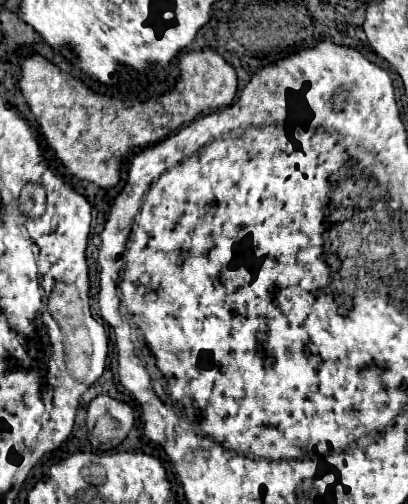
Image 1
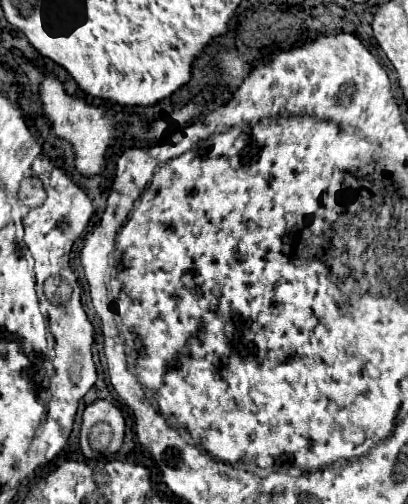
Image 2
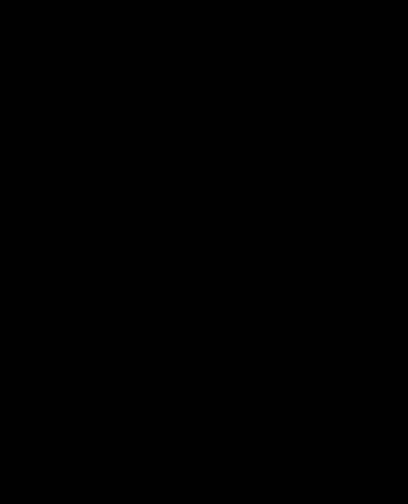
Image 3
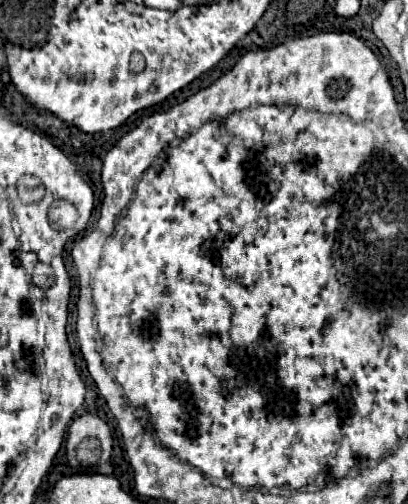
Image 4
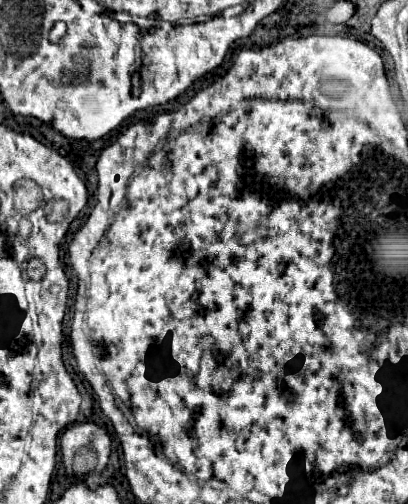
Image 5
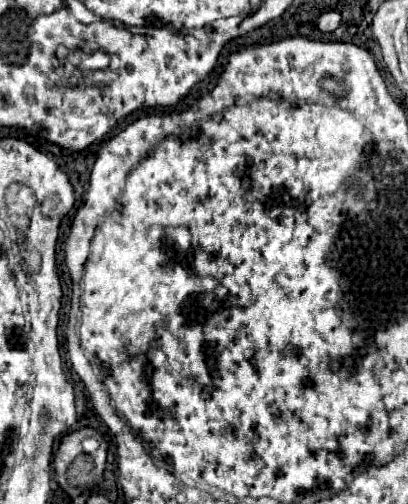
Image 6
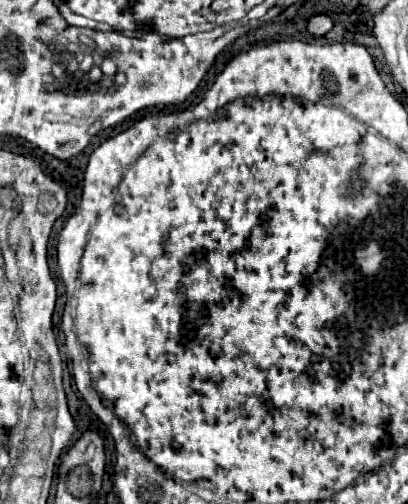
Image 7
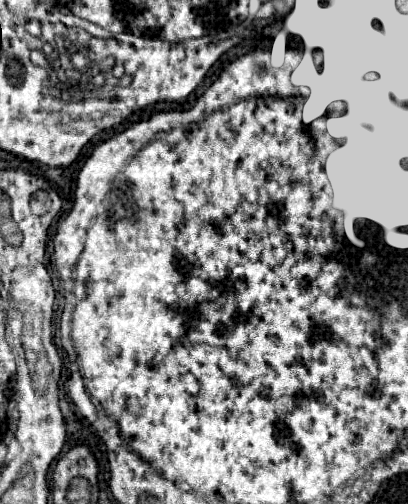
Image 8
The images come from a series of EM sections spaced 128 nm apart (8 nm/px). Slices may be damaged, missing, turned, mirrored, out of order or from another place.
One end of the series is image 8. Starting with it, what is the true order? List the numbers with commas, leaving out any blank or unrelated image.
8, 7, 6, 5, 4, 2, 1

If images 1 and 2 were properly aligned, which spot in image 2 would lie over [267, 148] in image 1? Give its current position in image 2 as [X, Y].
[267, 148]

